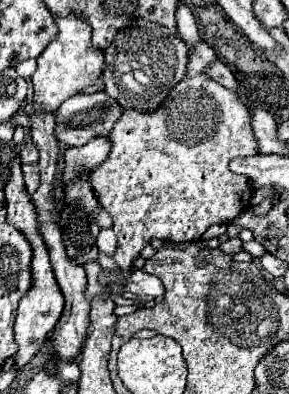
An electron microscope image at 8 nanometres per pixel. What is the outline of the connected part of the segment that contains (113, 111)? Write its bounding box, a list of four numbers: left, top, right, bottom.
[54,91,122,145]

